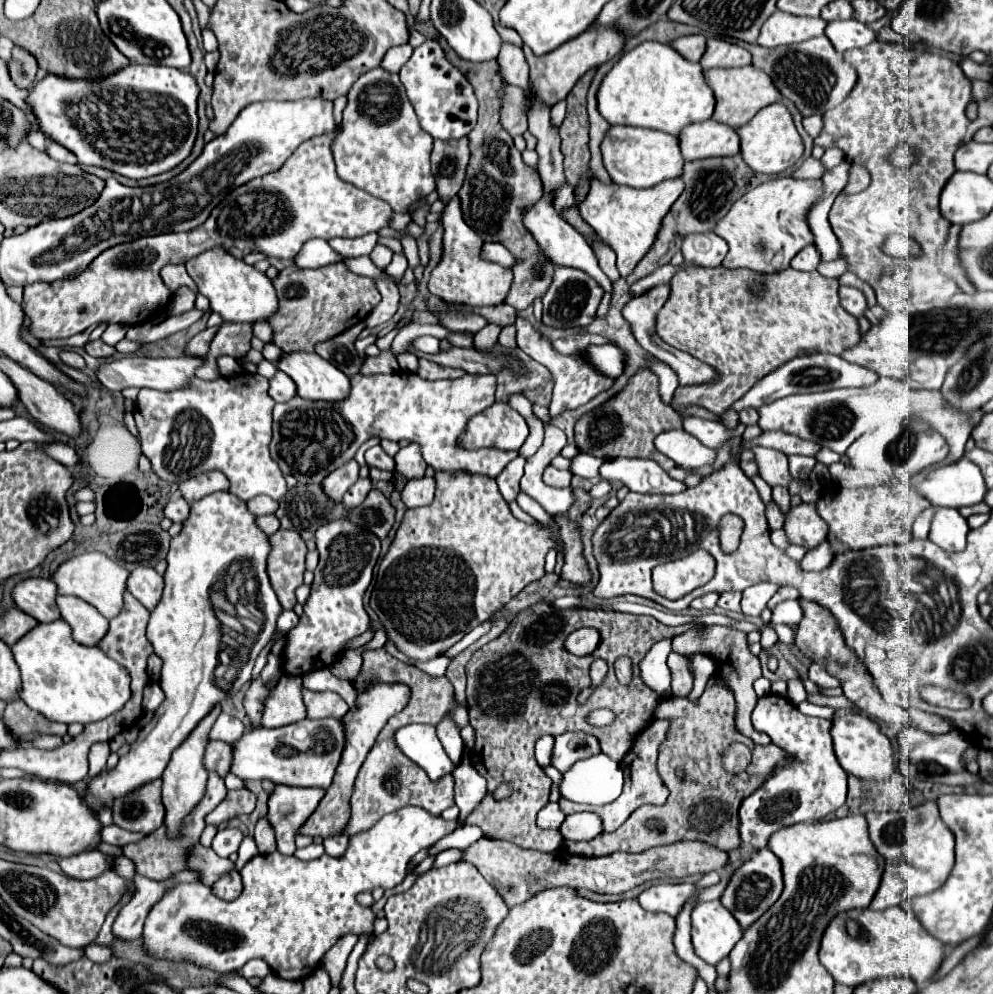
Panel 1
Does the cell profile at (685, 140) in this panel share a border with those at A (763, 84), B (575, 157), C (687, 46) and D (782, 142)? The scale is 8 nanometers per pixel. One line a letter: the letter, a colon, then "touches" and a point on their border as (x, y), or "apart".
A: touches (723, 122)
B: apart
C: apart
D: touches (739, 139)

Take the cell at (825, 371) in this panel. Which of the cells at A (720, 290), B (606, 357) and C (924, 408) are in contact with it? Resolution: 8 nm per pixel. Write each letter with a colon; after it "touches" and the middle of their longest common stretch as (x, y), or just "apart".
A: touches (763, 377)
B: apart
C: touches (819, 391)

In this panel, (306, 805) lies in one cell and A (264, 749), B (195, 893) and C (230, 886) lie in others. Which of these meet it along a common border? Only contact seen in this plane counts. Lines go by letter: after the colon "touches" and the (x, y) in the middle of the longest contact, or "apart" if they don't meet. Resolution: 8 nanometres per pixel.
A: touches (301, 786)
B: touches (284, 854)
C: apart

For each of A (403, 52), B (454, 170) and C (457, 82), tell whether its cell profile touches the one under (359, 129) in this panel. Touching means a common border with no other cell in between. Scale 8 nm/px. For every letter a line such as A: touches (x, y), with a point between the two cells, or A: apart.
A: touches (388, 70)
B: touches (430, 165)
C: touches (413, 108)

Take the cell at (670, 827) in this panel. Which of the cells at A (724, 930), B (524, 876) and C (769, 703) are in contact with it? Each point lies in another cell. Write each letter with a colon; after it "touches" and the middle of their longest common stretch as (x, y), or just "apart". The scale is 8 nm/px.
A: apart
B: touches (644, 850)
C: touches (758, 788)

